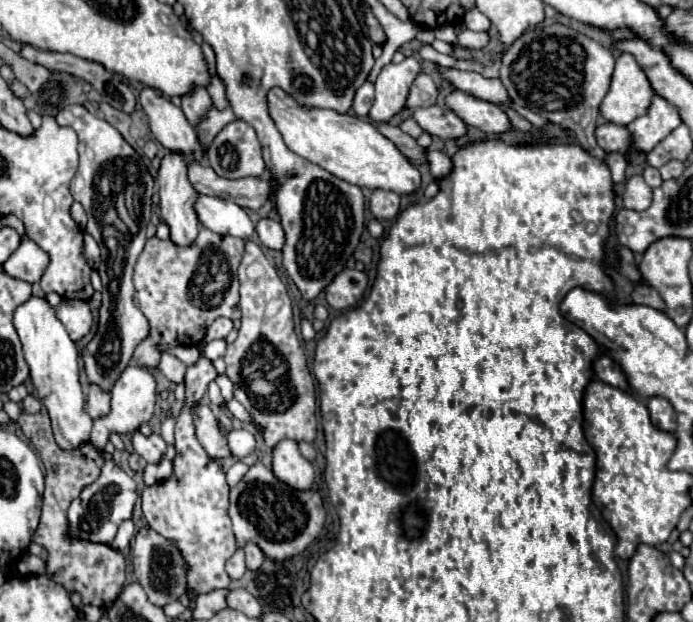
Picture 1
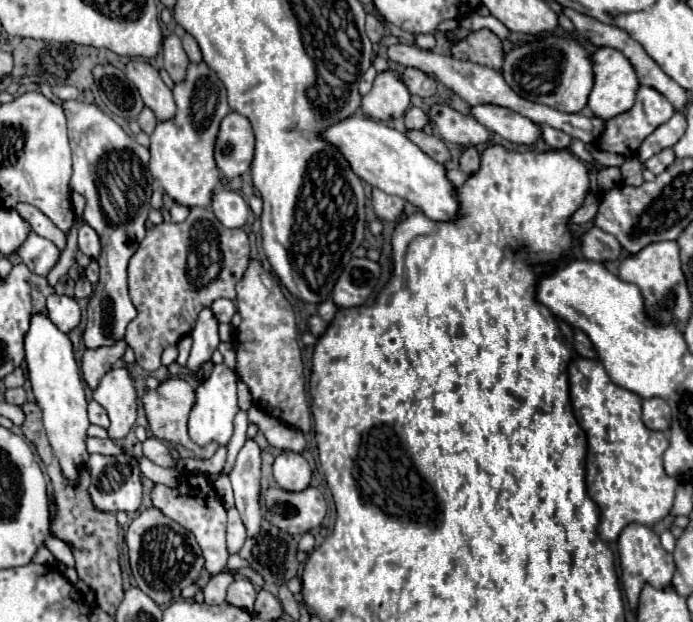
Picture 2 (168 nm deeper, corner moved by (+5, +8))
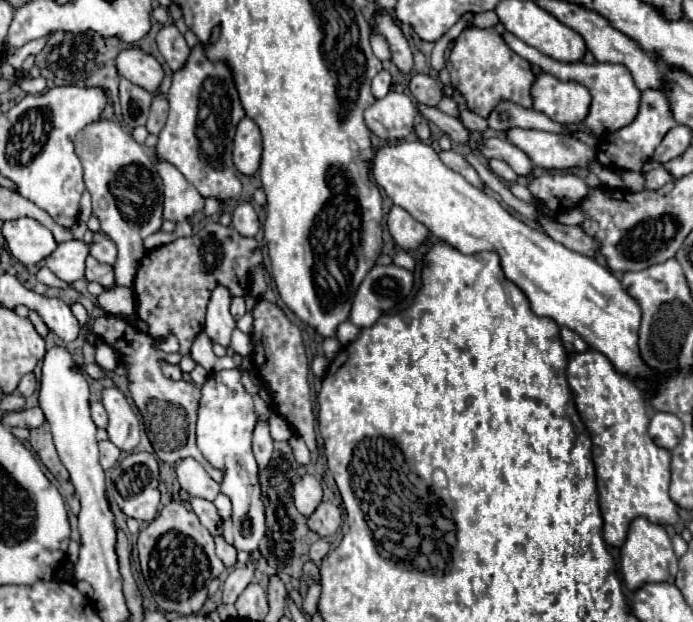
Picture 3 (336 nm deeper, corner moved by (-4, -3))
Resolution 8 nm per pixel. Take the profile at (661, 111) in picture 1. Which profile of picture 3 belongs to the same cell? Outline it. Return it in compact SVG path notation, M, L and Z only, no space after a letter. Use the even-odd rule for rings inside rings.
M645 90L641 96L641 108L639 108L637 118L629 126L607 134L599 142L597 160L607 168L641 172L643 164L651 160L651 156L653 156L655 148L661 144L663 136L675 126L677 126L677 120L673 118L673 110L671 110L671 102L669 102L667 94L663 90Z

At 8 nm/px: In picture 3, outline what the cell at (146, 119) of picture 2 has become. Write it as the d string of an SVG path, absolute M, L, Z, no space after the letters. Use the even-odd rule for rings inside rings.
M157 94L153 104L151 104L151 114L147 120L147 130L151 134L159 134L167 122L167 112L169 112L169 104L167 98L163 94Z

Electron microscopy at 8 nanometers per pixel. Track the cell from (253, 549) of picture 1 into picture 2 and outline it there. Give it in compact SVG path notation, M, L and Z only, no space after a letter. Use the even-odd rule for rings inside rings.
M246 439L230 473L236 509L242 515L248 537L260 531L260 447L254 439Z

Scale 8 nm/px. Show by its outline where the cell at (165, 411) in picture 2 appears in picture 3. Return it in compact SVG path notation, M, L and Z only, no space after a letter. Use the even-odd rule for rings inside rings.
M103 314L95 320L93 330L97 336L101 336L107 344L111 344L117 352L121 362L129 368L129 390L131 396L143 414L145 422L145 432L155 448L155 454L163 462L179 462L181 458L195 458L197 462L203 464L203 468L209 472L209 476L217 482L223 480L225 472L219 468L213 468L203 454L195 446L195 420L197 420L197 404L199 404L199 388L193 386L191 382L173 382L163 376L161 372L161 362L163 358L181 358L179 354L165 354L157 348L153 348L155 340L149 340L143 332L139 332L135 326L131 326L127 320L113 318L111 314Z

